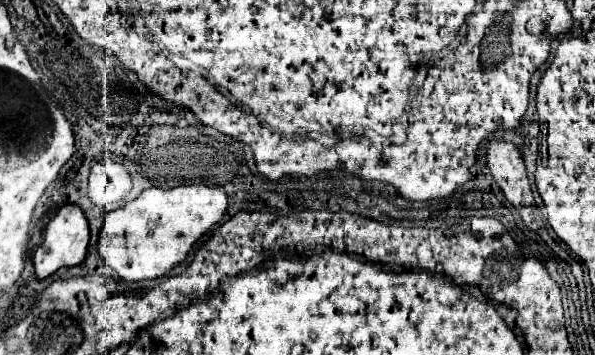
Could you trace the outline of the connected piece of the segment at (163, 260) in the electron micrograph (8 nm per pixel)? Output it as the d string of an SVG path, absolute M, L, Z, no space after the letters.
M189 184L169 190L147 188L133 202L107 212L99 236L99 256L125 282L165 276L173 266L185 262L193 244L221 220L227 204L229 198L221 186Z

